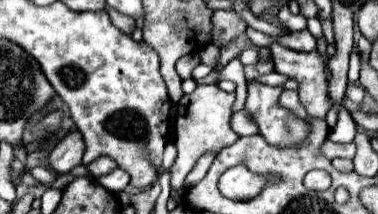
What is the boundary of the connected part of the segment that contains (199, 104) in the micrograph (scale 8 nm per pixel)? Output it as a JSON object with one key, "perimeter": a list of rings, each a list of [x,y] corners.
{"perimeter":[[[199,85],[191,95],[185,95],[177,107],[177,121],[175,121],[175,147],[177,159],[169,169],[171,175],[171,189],[183,189],[187,173],[193,169],[195,161],[207,151],[221,151],[239,139],[239,135],[231,129],[231,115],[235,105],[235,93],[225,93],[217,85]]]}

